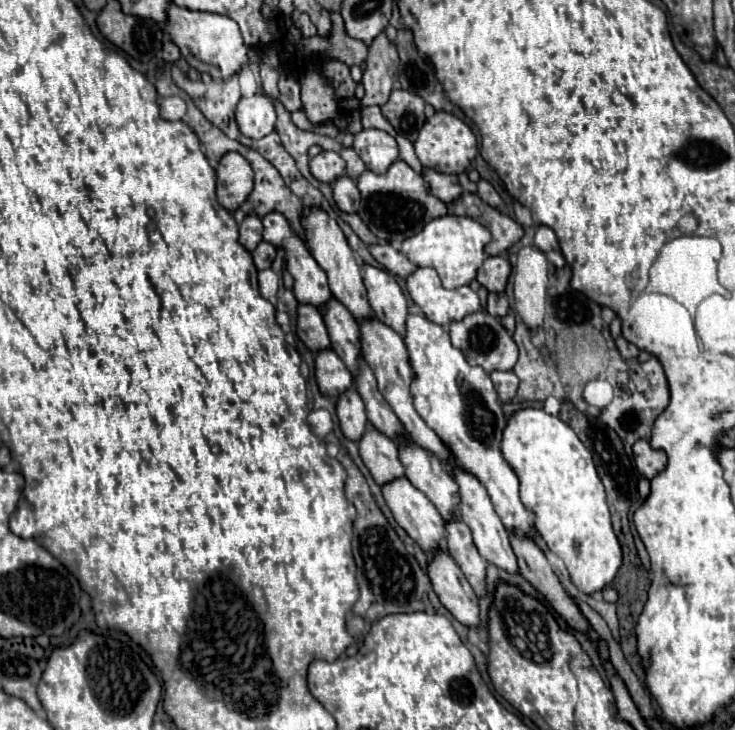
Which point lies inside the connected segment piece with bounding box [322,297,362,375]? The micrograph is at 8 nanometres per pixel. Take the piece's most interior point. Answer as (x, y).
(344, 334)

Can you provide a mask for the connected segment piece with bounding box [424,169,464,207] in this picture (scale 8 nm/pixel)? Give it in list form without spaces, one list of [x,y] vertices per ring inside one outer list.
[[[426,169],[424,179],[432,187],[432,193],[440,201],[444,201],[448,207],[464,193],[464,189],[462,189],[462,185],[460,185],[460,181],[458,181],[456,175],[446,175],[446,173],[438,173],[438,171]]]

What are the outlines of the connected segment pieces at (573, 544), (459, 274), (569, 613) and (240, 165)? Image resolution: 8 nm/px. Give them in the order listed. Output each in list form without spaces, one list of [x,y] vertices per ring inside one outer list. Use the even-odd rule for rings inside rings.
[[[526,407],[510,417],[504,429],[502,455],[520,481],[520,497],[534,513],[536,531],[548,549],[564,561],[572,583],[586,595],[612,585],[622,565],[622,549],[612,531],[604,485],[578,435],[544,409]]]
[[[444,215],[432,219],[418,235],[408,237],[402,243],[402,253],[418,267],[434,267],[446,289],[456,289],[468,285],[476,279],[476,273],[486,259],[484,247],[490,243],[490,231],[472,217]]]
[[[516,531],[508,533],[510,537],[510,545],[512,551],[518,559],[518,567],[520,573],[552,603],[552,607],[576,629],[588,631],[588,621],[584,619],[584,615],[578,611],[578,607],[574,605],[572,597],[564,591],[564,587],[560,585],[558,577],[554,575],[546,555],[542,553],[542,549],[526,535],[518,535]]]
[[[226,153],[216,167],[216,175],[218,203],[228,211],[238,209],[248,199],[252,189],[250,163],[240,153]]]

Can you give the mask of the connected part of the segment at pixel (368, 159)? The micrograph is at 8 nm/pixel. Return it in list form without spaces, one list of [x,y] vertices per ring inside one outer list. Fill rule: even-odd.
[[[362,129],[356,133],[352,149],[360,155],[366,167],[378,175],[386,173],[386,169],[398,159],[396,139],[380,129]]]

